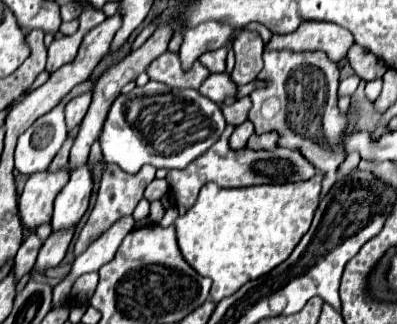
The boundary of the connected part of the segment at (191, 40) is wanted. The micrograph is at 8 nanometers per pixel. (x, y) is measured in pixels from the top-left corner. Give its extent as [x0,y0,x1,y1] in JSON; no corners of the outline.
[180,21,234,71]

